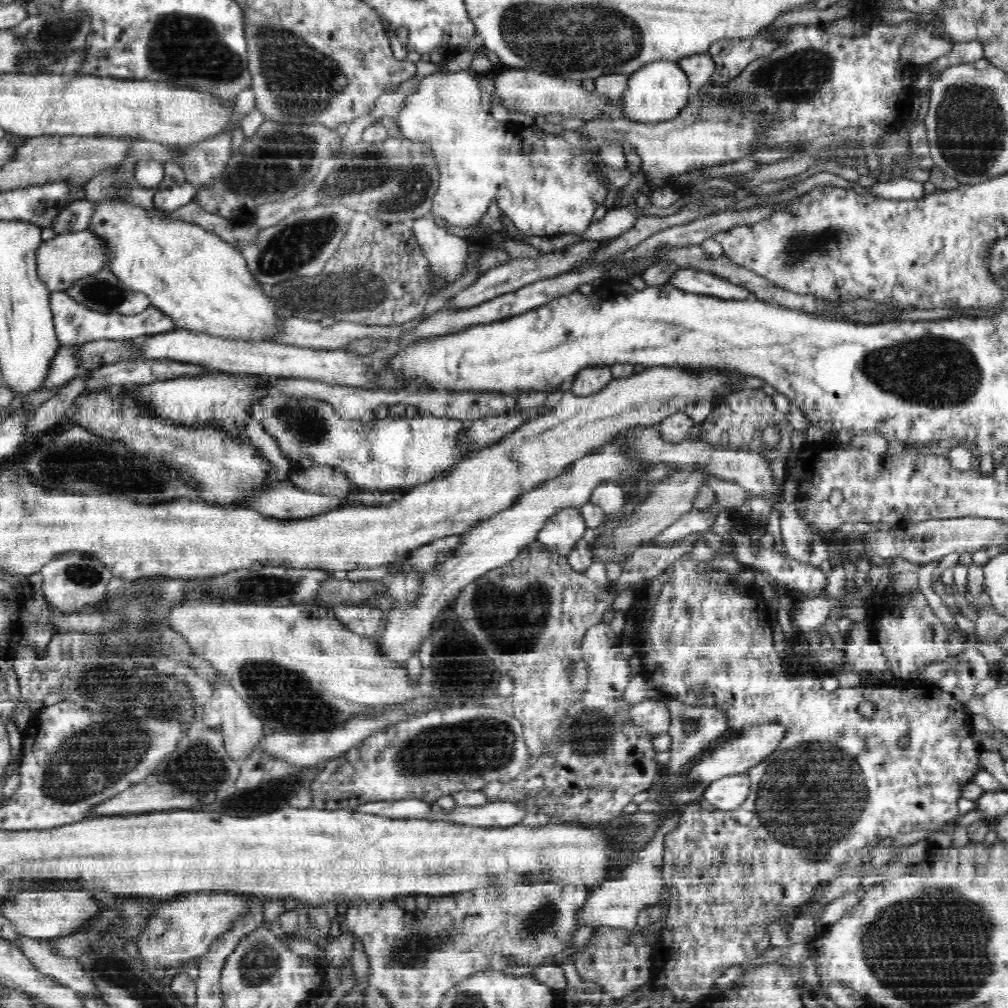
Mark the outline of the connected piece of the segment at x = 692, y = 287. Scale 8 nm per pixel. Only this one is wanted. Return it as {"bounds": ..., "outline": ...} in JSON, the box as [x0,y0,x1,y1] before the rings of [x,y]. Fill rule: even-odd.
{"bounds":[666,267,751,300],"outline":[[[676,267],[670,272],[666,283],[675,285],[691,293],[705,293],[708,296],[742,300],[751,297],[750,291],[744,287],[720,279],[720,277],[693,268]]]}

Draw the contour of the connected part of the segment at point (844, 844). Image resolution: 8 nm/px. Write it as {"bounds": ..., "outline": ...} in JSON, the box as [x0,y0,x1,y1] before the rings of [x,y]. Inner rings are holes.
{"bounds":[632,552,984,1005],"outline":[[[688,552],[685,556],[682,556],[682,559],[679,559],[674,565],[671,565],[664,572],[668,573],[669,578],[665,581],[665,584],[662,588],[662,591],[660,592],[658,600],[656,600],[656,603],[653,603],[654,613],[652,614],[652,624],[650,626],[650,630],[648,630],[648,637],[646,637],[645,639],[640,639],[639,636],[641,634],[641,630],[643,629],[646,604],[649,601],[647,594],[645,592],[645,588],[641,589],[641,597],[639,597],[635,601],[635,604],[645,602],[644,610],[642,610],[643,616],[641,617],[641,628],[639,629],[638,636],[636,636],[632,640],[632,650],[640,652],[640,655],[642,656],[642,671],[639,672],[639,674],[645,676],[646,678],[648,678],[648,680],[652,680],[653,685],[656,687],[656,689],[661,691],[662,699],[664,701],[676,700],[677,702],[686,705],[702,704],[720,706],[720,708],[726,711],[726,716],[729,717],[729,727],[742,729],[743,727],[748,728],[756,725],[776,723],[779,724],[780,727],[784,728],[783,739],[780,741],[779,747],[777,749],[774,749],[774,752],[770,752],[770,754],[766,756],[766,758],[762,760],[760,764],[753,766],[752,768],[750,768],[749,771],[746,772],[751,782],[750,794],[746,797],[746,800],[739,807],[736,807],[734,810],[731,811],[722,811],[718,810],[718,808],[716,810],[704,809],[700,807],[700,805],[697,803],[687,804],[686,810],[684,810],[681,814],[677,826],[672,831],[670,831],[669,834],[666,834],[666,836],[664,836],[665,850],[663,854],[662,876],[665,882],[670,887],[670,889],[668,890],[667,902],[669,906],[667,909],[668,914],[666,914],[665,916],[664,932],[661,932],[661,937],[659,938],[658,942],[658,954],[653,954],[651,973],[654,975],[654,980],[652,980],[652,986],[654,986],[654,994],[658,994],[658,992],[660,992],[660,994],[662,994],[662,992],[670,992],[670,994],[672,994],[672,996],[674,996],[676,1000],[692,1001],[699,1005],[702,1001],[702,998],[705,995],[709,995],[712,988],[714,988],[714,980],[716,980],[716,978],[718,978],[719,976],[722,976],[722,973],[729,966],[741,965],[743,962],[746,962],[748,960],[754,960],[754,958],[758,958],[760,954],[764,953],[764,950],[766,950],[768,946],[770,946],[770,926],[768,926],[768,924],[772,924],[772,922],[776,922],[776,920],[780,920],[780,918],[786,918],[786,916],[788,916],[788,914],[792,914],[792,910],[796,910],[798,906],[802,906],[802,904],[806,904],[806,902],[811,902],[810,898],[812,898],[812,896],[818,896],[820,893],[820,886],[824,886],[824,882],[828,882],[826,878],[834,878],[834,874],[836,874],[836,864],[840,866],[840,864],[845,863],[848,860],[848,854],[850,854],[850,850],[858,850],[858,848],[864,849],[864,846],[874,846],[874,844],[876,844],[876,842],[880,842],[882,838],[890,838],[890,836],[896,837],[898,836],[898,834],[906,834],[914,832],[914,830],[932,830],[937,826],[942,827],[946,824],[952,824],[960,816],[960,812],[958,811],[958,806],[956,804],[958,804],[958,799],[961,797],[960,792],[962,792],[962,788],[965,786],[965,784],[968,784],[968,782],[971,782],[973,780],[975,772],[978,772],[980,769],[984,768],[981,766],[980,762],[980,755],[982,749],[976,743],[976,741],[972,739],[973,728],[970,722],[971,713],[965,707],[964,704],[961,704],[960,702],[955,700],[952,693],[942,691],[936,684],[931,683],[930,681],[925,681],[922,679],[896,679],[896,682],[890,682],[890,684],[886,684],[885,682],[879,682],[878,686],[870,686],[870,688],[862,684],[862,686],[856,686],[856,688],[839,687],[838,690],[836,690],[836,692],[826,692],[826,690],[822,688],[822,678],[820,678],[819,676],[815,676],[814,678],[812,678],[812,673],[809,673],[808,678],[804,678],[804,680],[798,680],[798,684],[792,684],[792,679],[788,678],[786,668],[782,665],[783,660],[780,659],[780,657],[778,657],[778,652],[774,649],[774,640],[772,639],[772,615],[770,615],[765,608],[767,602],[765,602],[761,598],[761,595],[759,593],[754,594],[753,588],[736,588],[736,582],[734,581],[731,581],[730,583],[722,583],[722,581],[718,579],[718,582],[717,580],[707,582],[707,580],[705,580],[705,573],[712,573],[713,570],[716,570],[716,568],[710,567],[710,565],[708,564],[709,562],[699,562],[696,560],[691,560],[690,554],[691,552]],[[697,689],[699,689],[698,697],[694,695],[694,692],[696,692]],[[863,701],[871,701],[875,705],[876,710],[873,716],[869,719],[862,717],[858,713],[857,708]],[[901,736],[908,736],[909,738],[908,746],[906,746],[905,748],[902,748],[898,745],[898,740],[900,740]],[[760,840],[762,840],[762,844],[764,844],[764,846],[772,846],[772,844],[778,844],[778,846],[788,846],[788,848],[790,848],[792,852],[790,852],[790,850],[782,850],[782,848],[760,848]],[[802,860],[810,860],[810,862],[826,862],[826,864],[824,864],[824,866],[822,866],[822,864],[778,864],[778,862],[802,862]]]}

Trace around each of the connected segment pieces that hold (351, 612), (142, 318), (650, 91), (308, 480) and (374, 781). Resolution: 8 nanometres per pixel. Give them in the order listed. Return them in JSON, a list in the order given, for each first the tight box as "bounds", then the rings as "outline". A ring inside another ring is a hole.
[{"bounds":[333,605,384,637],"outline":[[[366,605],[333,606],[336,619],[351,632],[365,637],[375,637],[384,613],[378,608],[366,608]]]},{"bounds":[48,291,174,345],"outline":[[[52,291],[48,292],[48,295],[51,311],[53,312],[55,331],[62,345],[79,345],[83,342],[100,339],[124,341],[149,334],[165,333],[174,329],[174,321],[152,304],[141,313],[123,315],[90,310],[70,298],[67,292]]]},{"bounds":[620,60,689,125],"outline":[[[664,60],[647,64],[637,72],[629,75],[627,88],[622,96],[620,117],[631,123],[645,123],[657,125],[676,119],[685,108],[689,99],[689,84],[686,74],[677,62]]]},{"bounds":[288,465,358,497],"outline":[[[316,465],[297,471],[290,470],[288,475],[296,487],[310,492],[346,497],[350,492],[358,490],[346,477],[346,473],[328,465]]]},{"bounds":[307,704,527,809],"outline":[[[468,704],[456,705],[456,708],[438,708],[371,733],[354,748],[347,749],[345,753],[321,765],[319,772],[307,782],[308,790],[314,796],[312,807],[319,809],[357,808],[372,800],[402,798],[420,799],[432,805],[438,798],[450,796],[451,793],[461,790],[480,791],[484,785],[494,781],[517,779],[522,766],[526,764],[527,752],[522,740],[522,726],[510,714]]]}]

